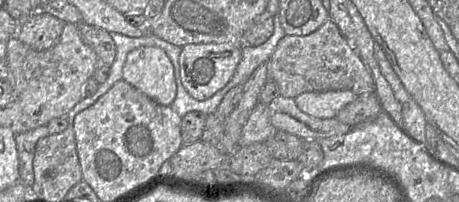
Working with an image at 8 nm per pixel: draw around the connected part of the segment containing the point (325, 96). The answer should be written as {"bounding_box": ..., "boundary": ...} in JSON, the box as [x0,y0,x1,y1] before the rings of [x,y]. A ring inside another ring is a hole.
{"bounding_box":[294,90,357,118],"boundary":[[[350,90],[310,91],[294,98],[303,112],[317,118],[335,118],[357,95]]]}

